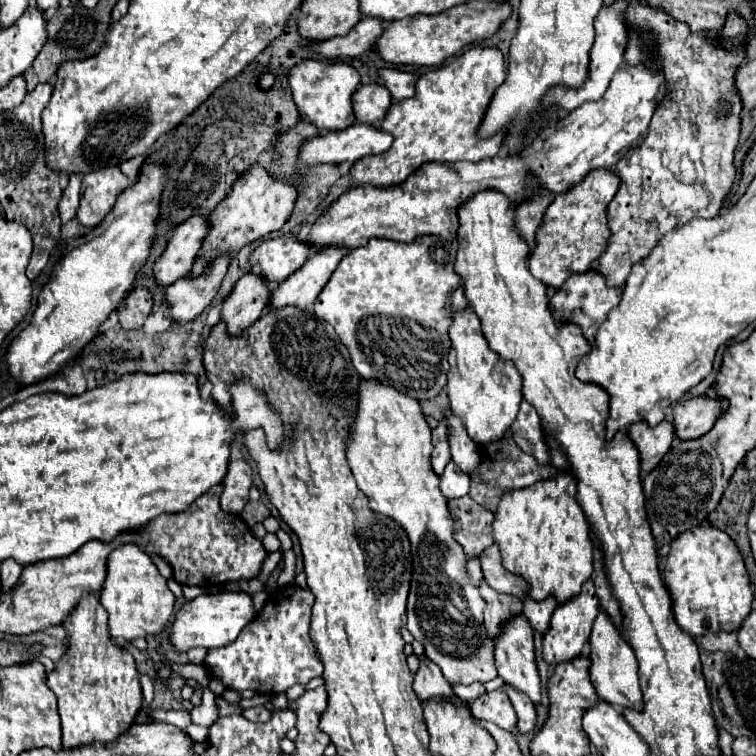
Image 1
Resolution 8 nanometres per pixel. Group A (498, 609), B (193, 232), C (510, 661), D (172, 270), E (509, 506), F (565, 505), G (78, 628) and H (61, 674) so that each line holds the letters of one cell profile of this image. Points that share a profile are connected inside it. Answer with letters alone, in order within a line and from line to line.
A
B D
C
E F
G H

